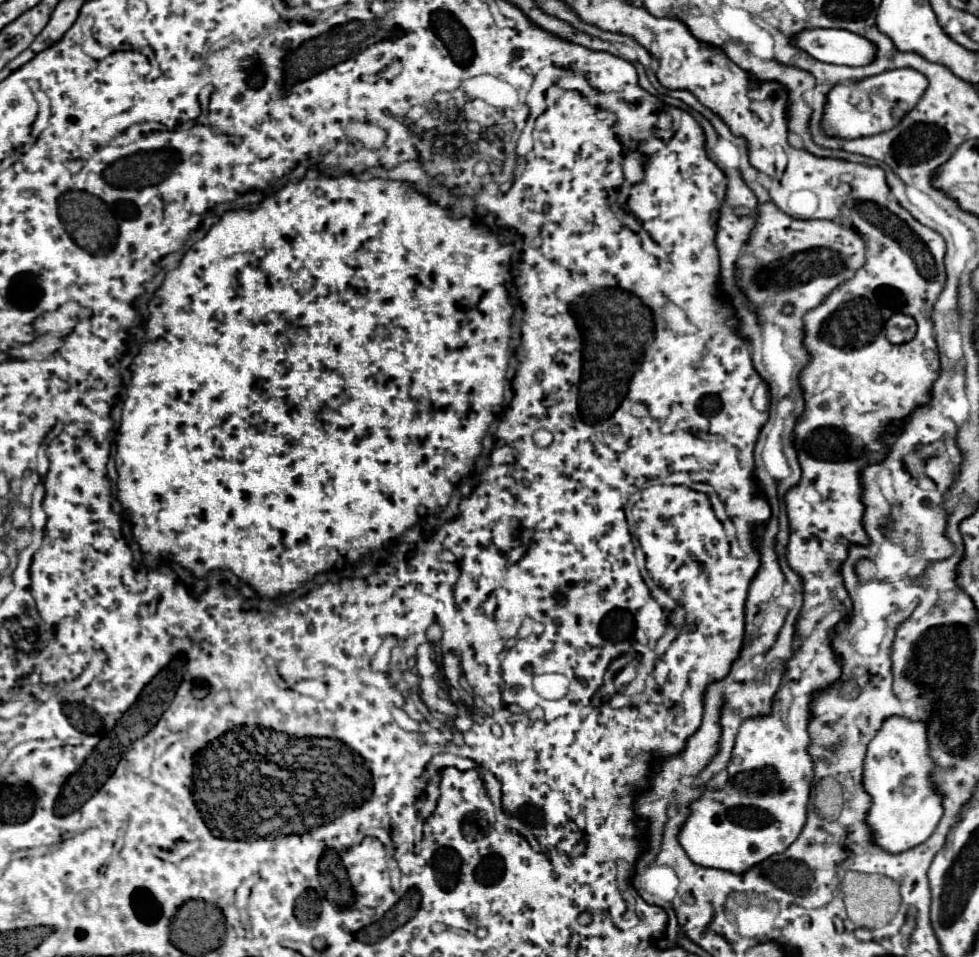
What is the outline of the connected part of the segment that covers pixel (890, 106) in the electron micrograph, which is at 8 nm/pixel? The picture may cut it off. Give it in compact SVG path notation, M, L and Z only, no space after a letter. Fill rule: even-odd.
M913 68L889 70L889 72L883 72L883 74L865 78L861 82L857 82L855 86L839 84L827 96L827 108L825 108L823 126L825 126L827 134L839 136L839 138L845 138L845 140L887 132L887 130L895 128L895 124L899 124L899 120L907 112L911 112L911 108L915 108L915 104L921 100L925 90L927 90L927 78L921 72L913 70ZM855 88L865 90L867 108L865 106L857 106L853 102Z

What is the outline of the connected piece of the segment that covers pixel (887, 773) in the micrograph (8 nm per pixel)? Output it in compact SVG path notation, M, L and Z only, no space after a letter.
M891 716L869 742L863 782L867 792L873 796L873 806L869 810L867 822L873 828L875 842L891 854L909 850L925 842L943 816L943 796L935 792L935 784L931 784L931 768L935 768L935 762L931 760L931 746L927 744L927 724L923 724L921 720Z

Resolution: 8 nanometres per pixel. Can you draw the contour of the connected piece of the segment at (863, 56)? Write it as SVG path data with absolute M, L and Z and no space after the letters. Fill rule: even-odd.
M803 30L797 34L795 44L813 58L827 64L863 66L875 60L875 44L849 30Z

